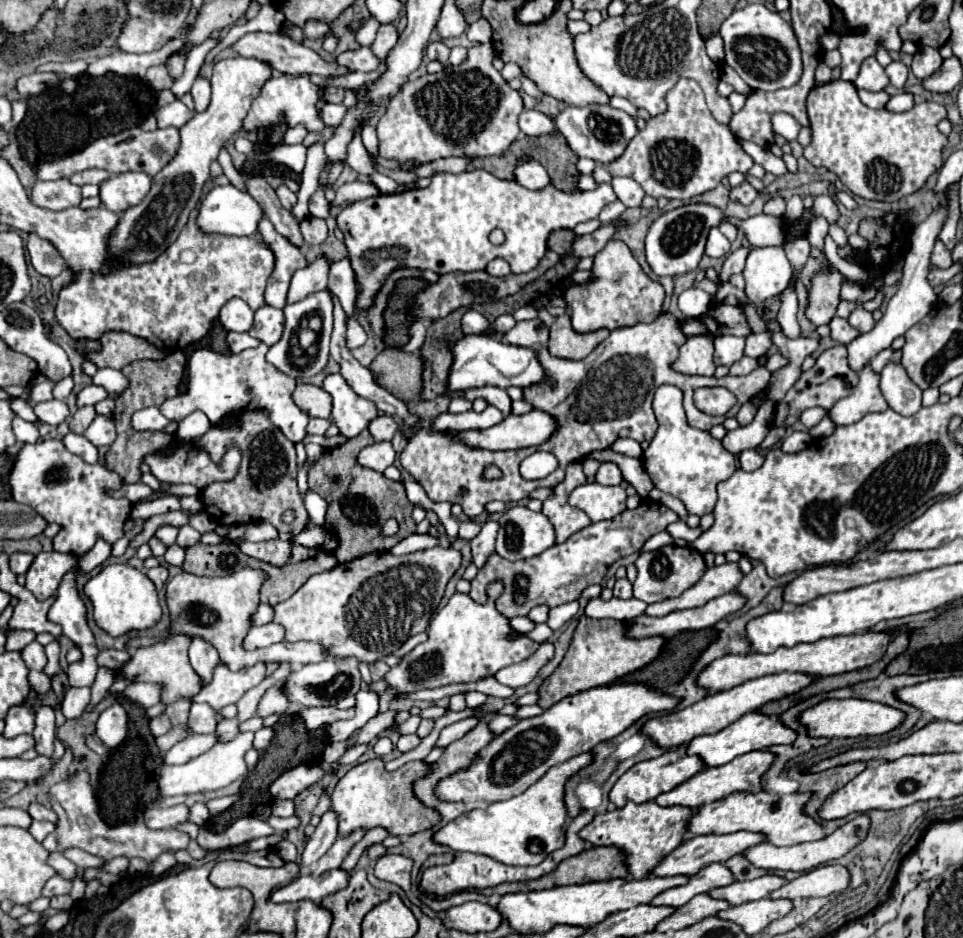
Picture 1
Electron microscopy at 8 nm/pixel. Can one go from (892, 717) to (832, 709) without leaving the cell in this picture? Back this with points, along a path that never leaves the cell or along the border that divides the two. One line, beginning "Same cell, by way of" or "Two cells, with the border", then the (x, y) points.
Same cell, by way of (889, 721)

